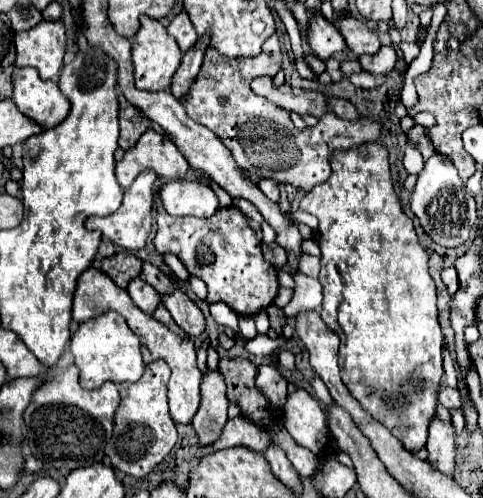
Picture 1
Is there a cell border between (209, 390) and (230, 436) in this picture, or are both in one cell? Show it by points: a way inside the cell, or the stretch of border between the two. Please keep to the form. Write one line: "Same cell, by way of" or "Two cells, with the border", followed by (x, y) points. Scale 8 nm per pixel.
Two cells, with the border (205, 449), (210, 444), (213, 444), (219, 438), (220, 432), (222, 431), (224, 424), (229, 419)

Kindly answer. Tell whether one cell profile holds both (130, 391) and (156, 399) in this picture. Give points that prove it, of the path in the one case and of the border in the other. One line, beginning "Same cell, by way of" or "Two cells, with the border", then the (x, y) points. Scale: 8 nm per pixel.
Same cell, by way of (136, 395), (146, 407)

